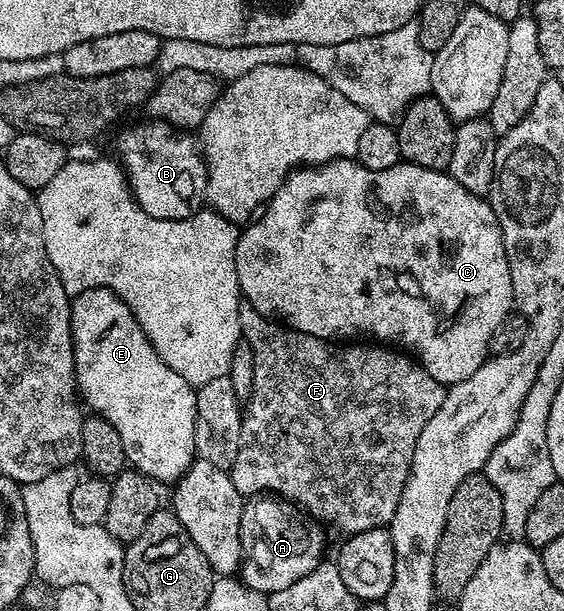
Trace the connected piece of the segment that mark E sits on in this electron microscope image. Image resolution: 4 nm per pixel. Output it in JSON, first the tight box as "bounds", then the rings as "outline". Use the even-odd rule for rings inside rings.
{"bounds":[69,289,197,483],"outline":[[[88,289],[78,293],[69,310],[77,387],[84,404],[119,431],[126,462],[132,468],[158,483],[175,483],[197,457],[194,386],[159,359],[131,307],[111,290]]]}

